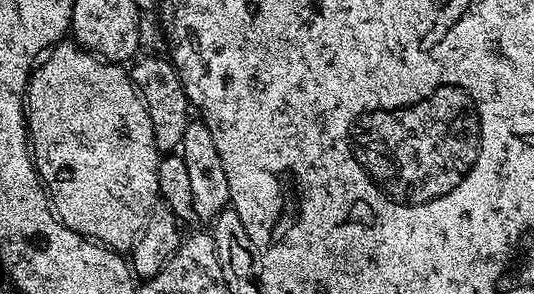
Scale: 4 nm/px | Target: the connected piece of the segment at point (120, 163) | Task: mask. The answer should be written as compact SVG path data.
M61 42L55 45L47 53L43 63L33 71L32 79L28 82L28 91L26 93L26 123L28 126L30 151L34 157L37 173L50 197L50 204L54 209L56 219L63 222L70 230L87 236L89 240L95 240L97 244L103 244L104 247L111 248L113 252L124 254L136 245L136 240L144 233L144 227L150 218L152 208L158 203L158 197L160 195L158 166L160 165L162 154L156 148L154 126L150 122L150 114L146 110L144 100L139 92L137 92L131 75L125 69L123 72L120 68L123 67L119 63L109 62L93 54L91 51L85 50L75 42Z

